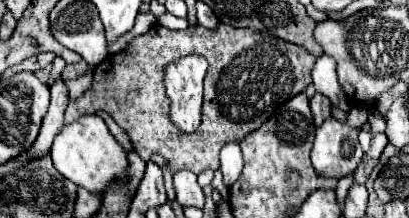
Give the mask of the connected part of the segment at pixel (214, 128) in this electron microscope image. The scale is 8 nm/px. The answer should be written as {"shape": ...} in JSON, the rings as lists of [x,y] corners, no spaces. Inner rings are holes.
{"shape":[[[153,25],[145,35],[139,35],[123,49],[107,57],[95,67],[93,83],[85,95],[71,101],[67,107],[67,125],[81,115],[93,115],[107,111],[115,123],[127,131],[135,151],[141,157],[161,153],[167,161],[165,189],[169,201],[175,199],[171,173],[189,169],[201,173],[203,169],[219,169],[219,151],[229,141],[241,141],[251,131],[259,129],[287,99],[305,91],[311,83],[311,69],[315,57],[293,45],[281,41],[269,33],[257,33],[251,29],[237,29],[221,25],[217,31],[209,31],[201,25],[191,25],[183,31],[173,31],[163,25]],[[187,55],[201,55],[209,61],[204,79],[203,117],[197,131],[185,135],[179,127],[173,127],[169,119],[169,97],[163,85],[163,73],[169,63]]]}

